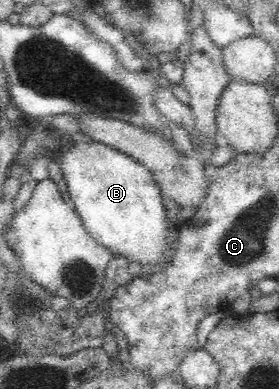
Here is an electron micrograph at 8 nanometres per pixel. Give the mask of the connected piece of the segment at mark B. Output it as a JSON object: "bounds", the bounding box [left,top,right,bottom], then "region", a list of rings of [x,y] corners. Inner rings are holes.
{"bounds":[62,142,168,266],"region":[[[80,142],[71,146],[62,157],[62,176],[68,184],[68,192],[74,200],[73,207],[80,217],[86,232],[115,256],[122,256],[136,261],[142,266],[156,264],[166,252],[168,221],[166,205],[158,183],[150,170],[134,161],[129,155],[114,150],[111,146],[102,146],[98,142]]]}

